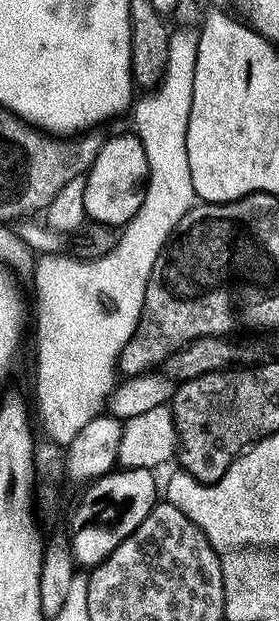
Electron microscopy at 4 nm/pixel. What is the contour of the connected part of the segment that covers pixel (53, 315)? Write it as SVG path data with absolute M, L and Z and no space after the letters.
M174 29L169 36L169 47L167 48L167 68L165 69L165 75L161 78L160 82L157 83L156 86L152 87L148 92L142 93L145 94L136 99L132 103L131 106L131 115L133 114L133 126L132 129L135 131L137 138L143 144L143 148L147 152L147 164L149 165L149 181L145 184L145 195L143 196L143 204L139 208L139 212L137 215L131 219L129 222L125 223L123 227L123 233L120 237L116 239L113 250L107 252L106 255L103 255L102 258L95 258L92 260L82 260L80 257L77 258L64 258L64 253L58 252L55 254L42 254L40 257L36 259L35 265L31 271L31 279L33 278L33 290L37 293L37 406L35 402L35 414L41 417L41 422L45 425L45 430L49 433L49 438L53 442L58 442L61 448L67 447L71 440L74 440L75 436L78 435L79 430L81 428L86 427L87 422L91 420L93 417L100 415L103 410L103 403L108 399L109 395L112 393L115 387L115 379L113 380L113 370L115 374L115 367L118 365L121 350L127 344L127 340L131 340L131 336L135 332L135 328L137 327L137 321L139 320L139 316L141 315L141 309L143 308L143 300L145 299L145 289L147 288L147 280L151 276L151 272L153 271L153 265L155 264L155 260L158 256L161 255L161 249L165 247L165 243L169 241L170 238L173 237L173 229L177 227L179 224L179 220L183 220L183 216L187 216L187 212L193 209L195 205L195 199L197 198L197 193L195 192L195 188L191 184L191 164L187 164L187 124L189 123L189 117L191 116L191 100L193 99L193 93L195 92L195 60L197 59L197 35L198 31L196 29L193 30L177 30Z

